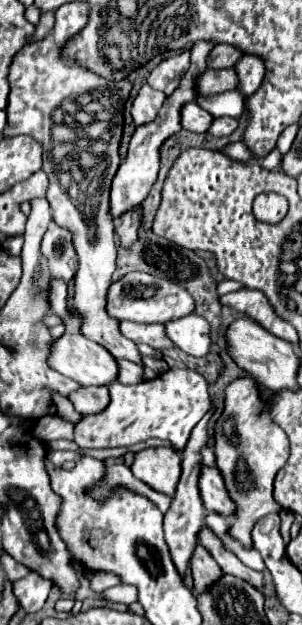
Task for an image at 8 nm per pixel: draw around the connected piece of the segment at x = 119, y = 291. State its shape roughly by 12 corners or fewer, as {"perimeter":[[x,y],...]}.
{"perimeter":[[130,272],[108,288],[116,320],[164,324],[194,310],[170,280]]}

